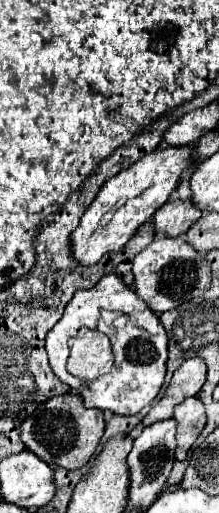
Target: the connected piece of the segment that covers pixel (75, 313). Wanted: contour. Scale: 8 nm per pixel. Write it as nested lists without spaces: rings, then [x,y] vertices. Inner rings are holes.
[[[104,275],[94,287],[80,289],[74,293],[72,301],[66,305],[62,319],[48,331],[46,353],[50,367],[56,377],[78,391],[86,407],[96,407],[102,411],[112,411],[118,415],[136,415],[140,409],[150,405],[160,393],[166,377],[166,359],[168,359],[168,335],[158,315],[136,295],[136,291],[126,285],[118,275]],[[108,305],[108,307],[107,307]],[[107,314],[114,321],[105,322]],[[80,327],[98,329],[110,335],[114,349],[114,367],[110,373],[98,377],[96,381],[82,381],[66,371],[68,359],[68,339],[78,333]]]

